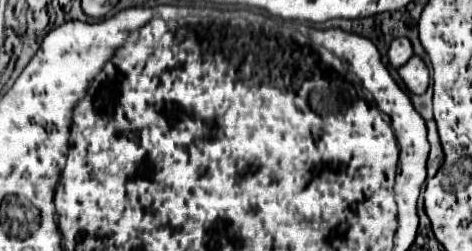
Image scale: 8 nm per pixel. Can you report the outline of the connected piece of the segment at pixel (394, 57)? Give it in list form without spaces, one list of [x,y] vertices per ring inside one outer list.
[[[400,37],[400,39],[394,39],[392,45],[390,45],[390,51],[388,51],[388,61],[394,69],[402,67],[410,57],[412,57],[412,45],[406,37]]]

